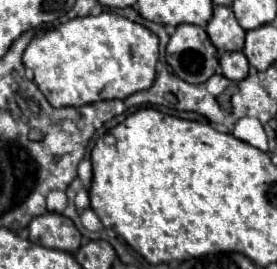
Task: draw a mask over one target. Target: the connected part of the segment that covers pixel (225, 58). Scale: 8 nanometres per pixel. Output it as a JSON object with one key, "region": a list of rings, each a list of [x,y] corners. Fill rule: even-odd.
{"region":[[[226,51],[220,55],[220,69],[230,81],[242,81],[250,71],[250,63],[242,51]]]}

